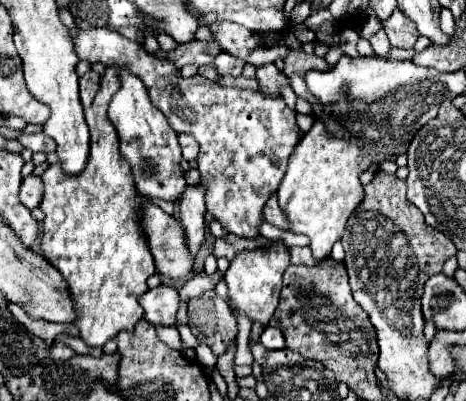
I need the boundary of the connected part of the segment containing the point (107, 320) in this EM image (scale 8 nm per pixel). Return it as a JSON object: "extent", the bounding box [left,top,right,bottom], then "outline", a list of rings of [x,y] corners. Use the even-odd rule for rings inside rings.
{"extent":[40,67,156,345],"outline":[[[108,67],[106,73],[102,75],[100,91],[96,93],[90,109],[86,109],[86,123],[90,127],[90,157],[84,173],[80,175],[66,175],[60,169],[60,163],[50,165],[44,175],[44,197],[40,201],[40,209],[44,211],[44,221],[42,221],[42,255],[60,271],[62,277],[66,277],[68,291],[72,297],[72,303],[76,307],[76,319],[72,325],[80,331],[80,339],[86,345],[104,345],[106,341],[114,339],[120,331],[132,333],[136,323],[142,319],[142,307],[138,303],[138,297],[148,291],[148,277],[156,273],[154,261],[148,249],[148,243],[144,235],[140,233],[138,225],[138,205],[140,205],[140,195],[136,193],[134,179],[130,165],[120,157],[118,151],[118,133],[108,121],[106,109],[110,103],[110,97],[118,91],[120,83],[116,77],[116,69]]]}

